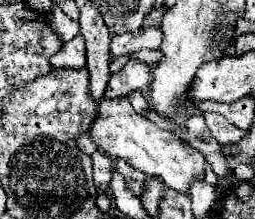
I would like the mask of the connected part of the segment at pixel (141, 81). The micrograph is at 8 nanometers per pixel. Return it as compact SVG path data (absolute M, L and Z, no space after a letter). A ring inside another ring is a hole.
M130 59L122 67L122 71L118 71L118 73L114 73L110 77L104 97L108 97L108 99L126 97L132 91L144 89L148 83L150 83L150 67L146 63L142 63L142 61Z

